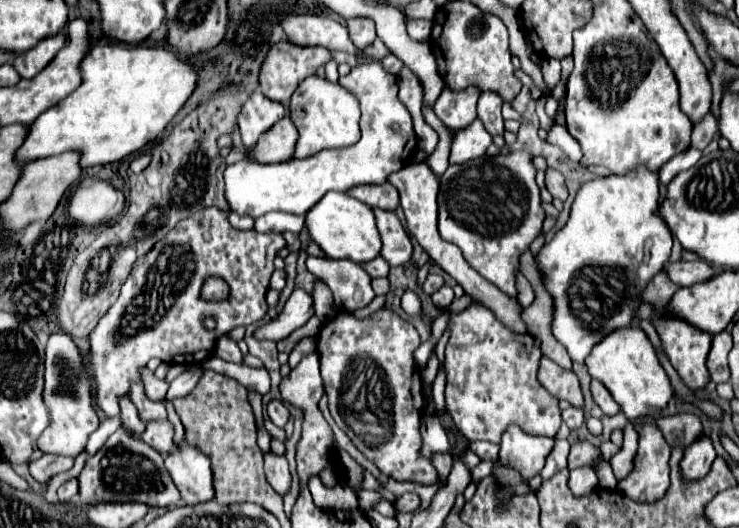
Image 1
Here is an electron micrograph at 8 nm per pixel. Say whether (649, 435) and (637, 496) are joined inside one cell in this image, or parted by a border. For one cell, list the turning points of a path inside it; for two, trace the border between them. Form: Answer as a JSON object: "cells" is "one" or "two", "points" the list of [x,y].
{"cells":"one","points":[[646,460]]}

